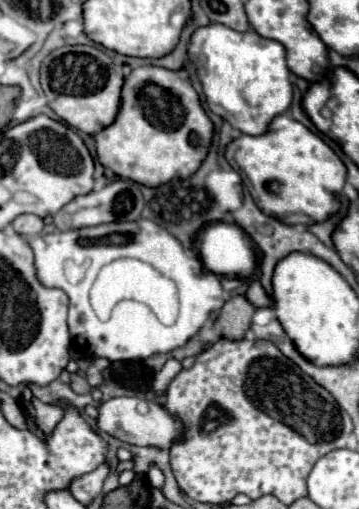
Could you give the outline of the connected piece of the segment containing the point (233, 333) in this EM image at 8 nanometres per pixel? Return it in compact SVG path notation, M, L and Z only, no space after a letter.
M243 296L229 298L221 308L219 318L211 326L203 326L185 346L175 348L171 356L177 360L183 360L187 356L197 356L199 352L203 352L203 348L209 348L219 338L241 340L251 324L253 312L255 306L247 298Z

